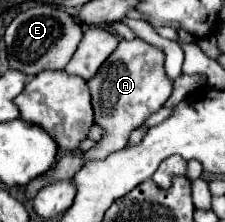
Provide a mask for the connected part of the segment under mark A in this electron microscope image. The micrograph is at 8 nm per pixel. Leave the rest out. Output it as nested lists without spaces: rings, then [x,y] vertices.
[[[136,38],[136,40],[122,40],[118,44],[118,48],[100,66],[96,76],[88,80],[88,88],[90,88],[90,94],[92,94],[94,122],[104,130],[102,140],[98,140],[96,146],[90,148],[88,152],[78,152],[78,154],[68,152],[68,154],[64,154],[48,174],[44,174],[44,176],[40,176],[40,178],[36,178],[28,184],[28,198],[34,198],[36,192],[42,186],[46,186],[48,182],[60,180],[60,178],[72,178],[86,162],[106,158],[108,154],[126,146],[130,132],[134,128],[142,126],[144,120],[148,120],[154,112],[158,112],[166,104],[166,100],[172,94],[172,80],[164,72],[162,50],[150,46],[148,42],[144,42],[140,38]]]

